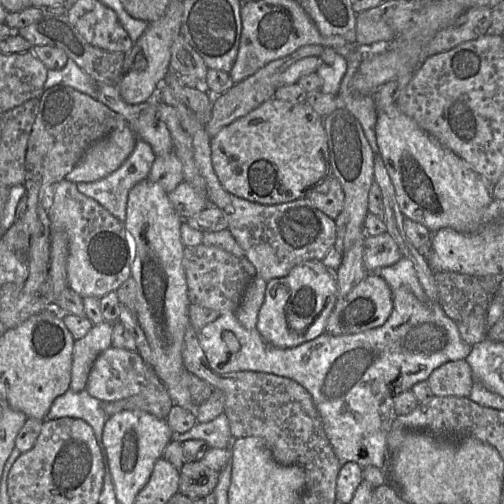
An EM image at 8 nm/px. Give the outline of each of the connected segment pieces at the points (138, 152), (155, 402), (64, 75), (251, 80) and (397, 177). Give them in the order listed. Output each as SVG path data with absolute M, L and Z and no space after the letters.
M137 138L132 153L118 169L100 180L77 183L77 189L82 194L96 200L119 221L124 222L129 192L136 184L147 179L155 158L156 155L150 144L141 138Z
M152 366L146 371L147 386L138 394L113 402L104 402L102 407L107 418L122 411L143 411L159 419L167 418L173 403L166 387Z
M70 58L62 69L48 70L44 90L55 85L69 86L97 99L98 85Z
M319 44L302 46L294 53L286 57L269 62L252 76L240 83L234 84L233 87L228 89L223 94L215 96L213 100L211 119L205 126L206 132L210 138L217 135L223 127L248 114L260 104L272 98L274 96L275 90L279 87L279 77L295 61L304 57L320 56L324 50L325 47Z
M396 103L377 110L375 133L380 156L405 219L425 226L431 233L451 228L469 234L479 229L481 219L494 199L494 184L489 184L470 164L422 129Z

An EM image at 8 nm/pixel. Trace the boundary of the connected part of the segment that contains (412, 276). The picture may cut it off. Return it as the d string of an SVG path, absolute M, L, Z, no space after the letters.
M402 257L395 264L378 269L376 273L389 285L393 299L391 315L379 327L340 336L323 333L296 347L279 348L268 344L256 327L245 328L238 321L235 312L225 312L197 333L209 367L217 374L263 372L283 376L302 385L312 396L325 433L341 466L347 462L356 462L362 469L367 466L387 468L387 432L395 417L394 398L411 390L416 383L427 381L436 368L447 362L466 359L472 351L472 346L461 338L458 324L445 314L439 302L431 301L427 297L411 261Z

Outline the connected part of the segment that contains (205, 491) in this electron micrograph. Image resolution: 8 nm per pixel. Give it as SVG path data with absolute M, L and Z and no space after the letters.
M200 460L186 463L179 470L179 492L189 498L205 498L218 483L219 472L205 466Z

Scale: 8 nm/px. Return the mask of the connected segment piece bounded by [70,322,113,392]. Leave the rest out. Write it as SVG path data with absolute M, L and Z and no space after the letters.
M113 323L93 325L81 339L75 340L72 352L70 389L81 392L86 388L88 375L98 355L111 346Z

